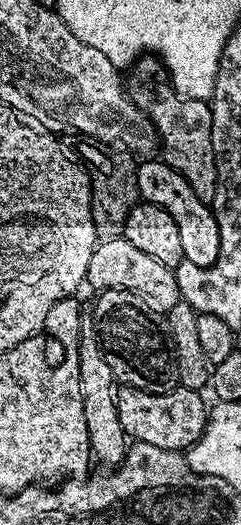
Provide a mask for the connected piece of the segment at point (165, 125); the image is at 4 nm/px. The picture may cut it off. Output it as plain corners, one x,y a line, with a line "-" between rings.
139,58
130,65
125,87
148,120
161,130
161,156
193,186
197,198
210,202
217,190
217,162
213,154
213,114
206,100
187,100
168,83
167,69
158,58

